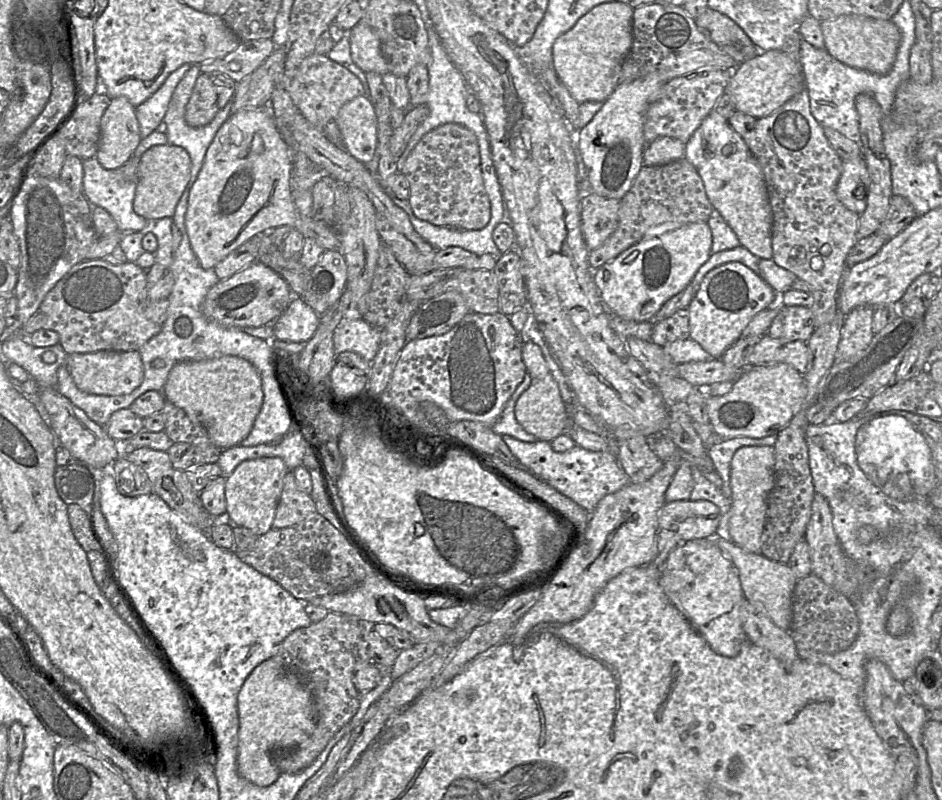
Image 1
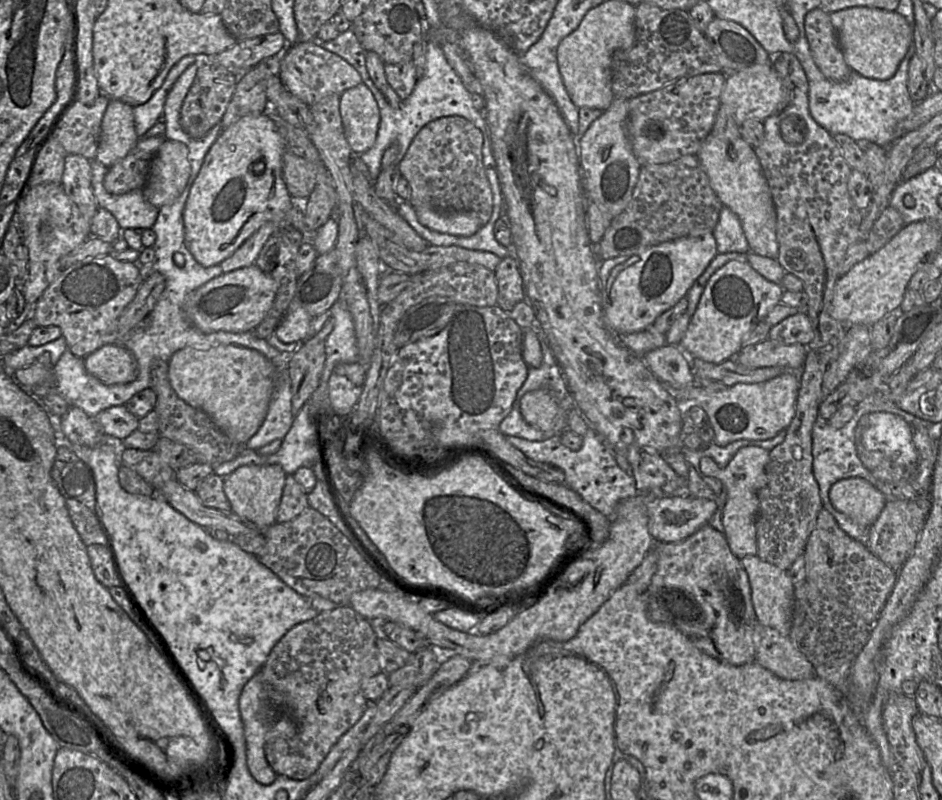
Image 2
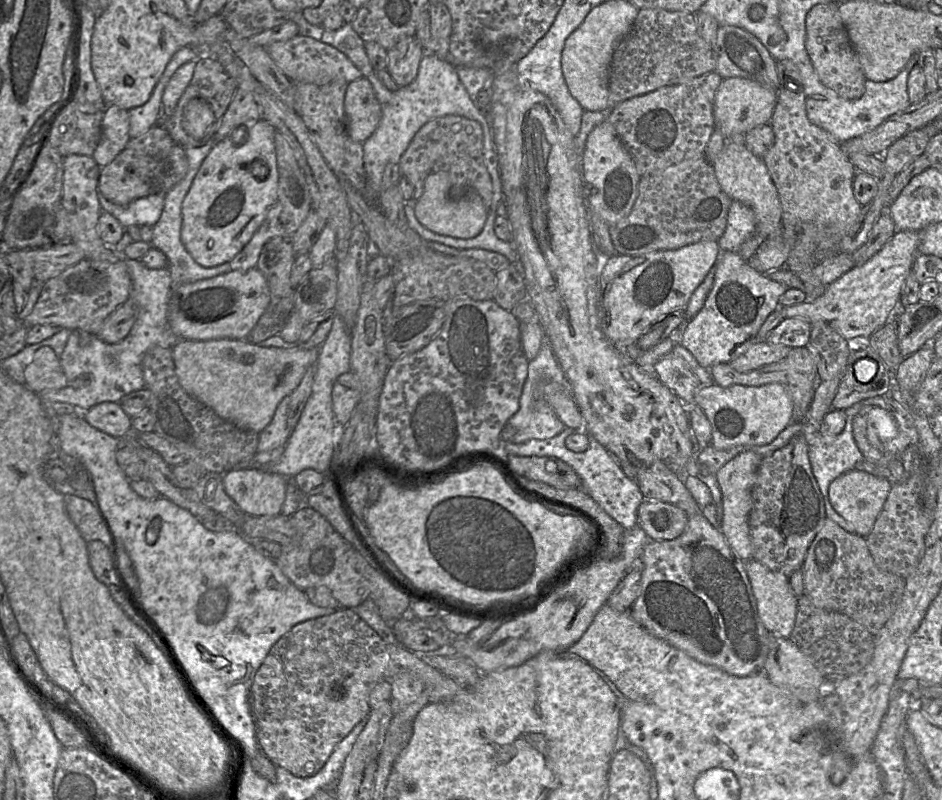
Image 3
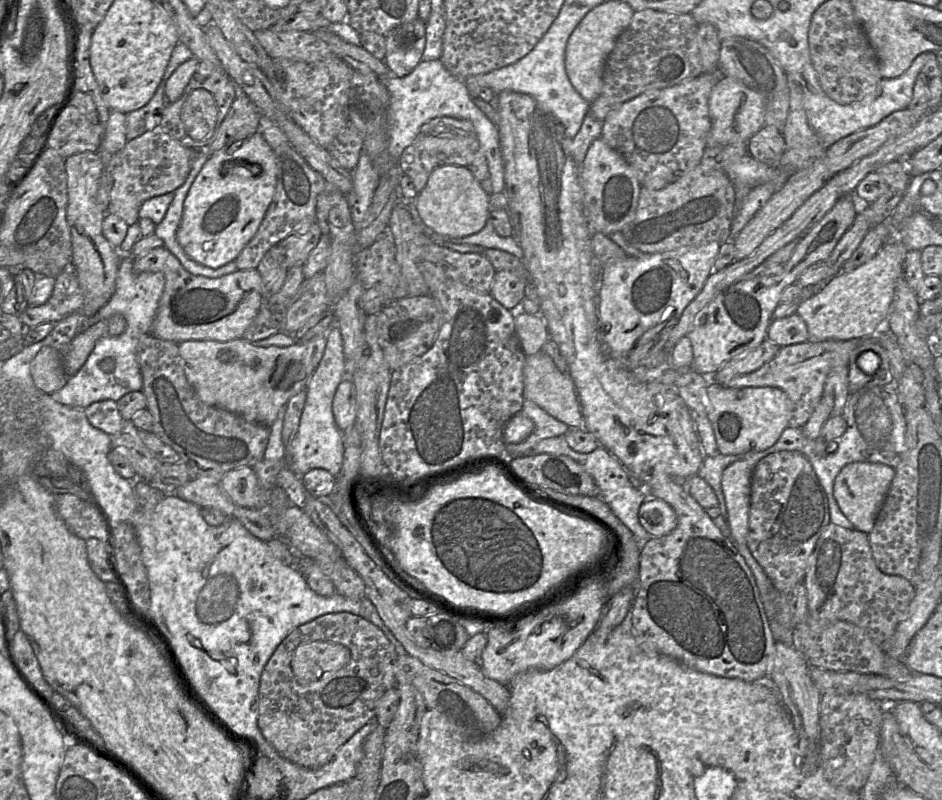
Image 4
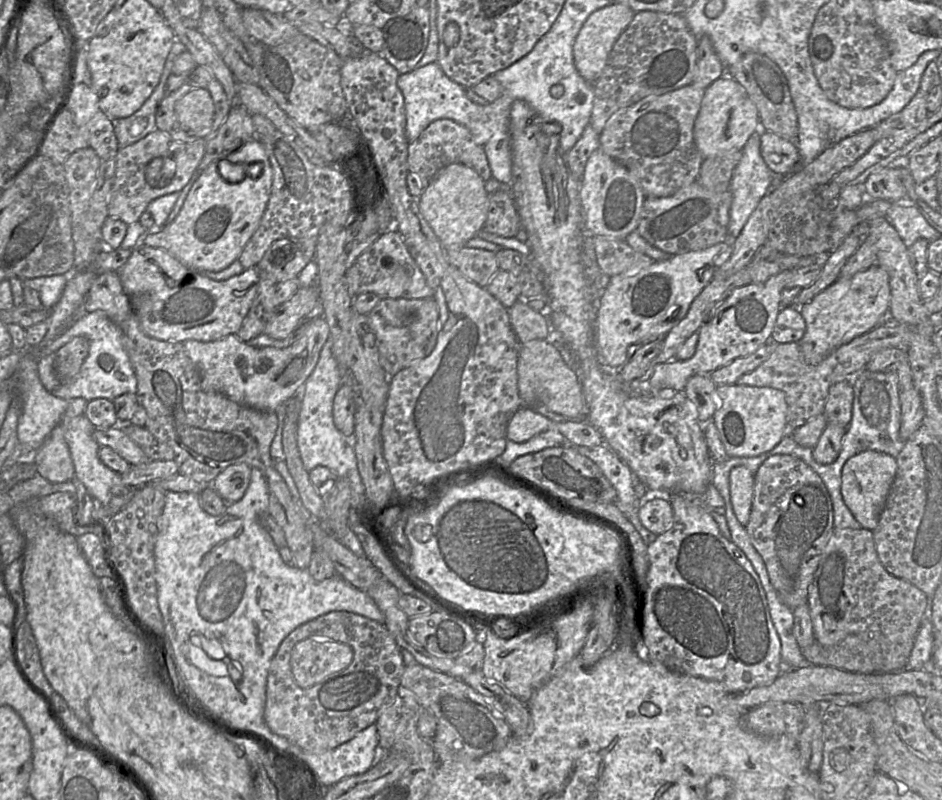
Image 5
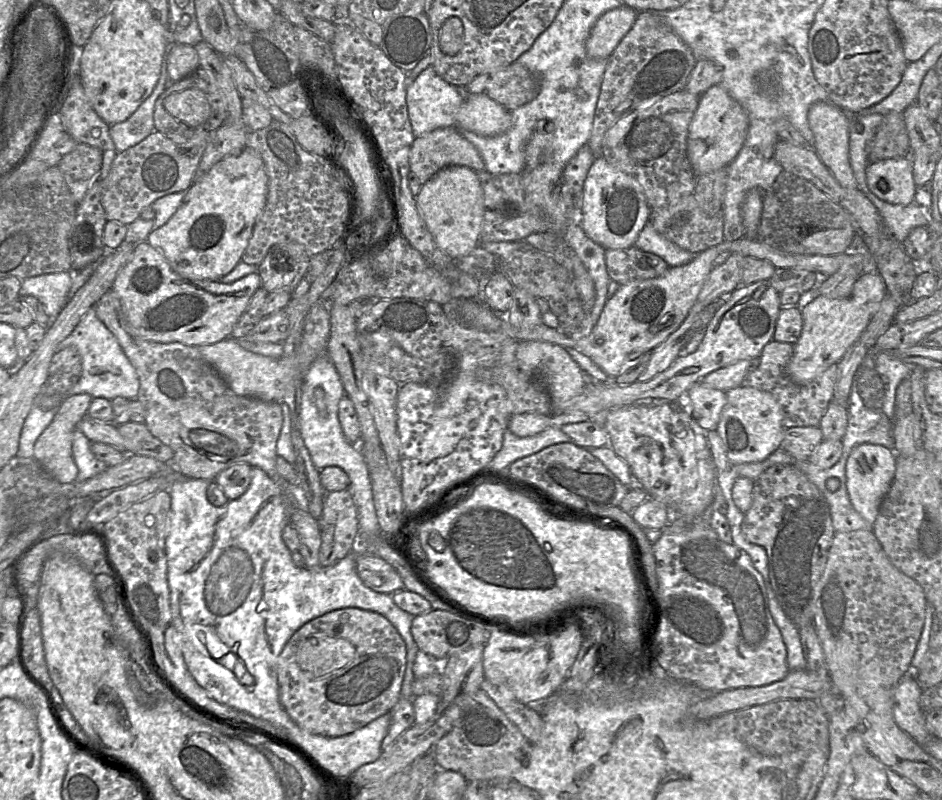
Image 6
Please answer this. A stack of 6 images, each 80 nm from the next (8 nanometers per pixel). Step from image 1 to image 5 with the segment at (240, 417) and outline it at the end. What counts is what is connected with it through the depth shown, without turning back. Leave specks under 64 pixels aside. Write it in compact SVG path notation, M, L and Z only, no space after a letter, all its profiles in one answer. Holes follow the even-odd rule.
M322 315L305 320L303 335L287 348L256 348L235 334L212 342L187 340L183 345L187 355L199 369L204 391L219 392L240 405L257 410L275 411L279 405L287 403L300 392L330 336L329 326Z

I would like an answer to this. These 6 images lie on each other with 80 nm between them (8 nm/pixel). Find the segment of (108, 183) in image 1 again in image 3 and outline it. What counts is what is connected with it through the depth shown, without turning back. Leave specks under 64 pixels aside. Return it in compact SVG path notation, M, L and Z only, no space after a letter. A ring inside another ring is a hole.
M99 191L98 199L102 210L112 214L124 228L143 225L153 227L161 217L165 195L164 193L151 194L124 206L107 200Z

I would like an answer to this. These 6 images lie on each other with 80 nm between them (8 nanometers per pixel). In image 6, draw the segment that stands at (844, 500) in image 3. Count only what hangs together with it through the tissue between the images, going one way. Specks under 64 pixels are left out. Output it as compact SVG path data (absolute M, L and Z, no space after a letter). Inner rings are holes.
M871 443L856 446L846 463L846 485L855 510L870 524L874 524L881 503L887 494L896 472L896 454L890 449Z

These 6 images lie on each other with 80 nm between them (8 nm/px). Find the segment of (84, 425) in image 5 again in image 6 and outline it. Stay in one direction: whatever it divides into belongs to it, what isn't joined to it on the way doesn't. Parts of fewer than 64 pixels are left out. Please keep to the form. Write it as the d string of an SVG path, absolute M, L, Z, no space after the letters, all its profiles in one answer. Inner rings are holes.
M75 429L72 434L71 451L78 471L77 482L90 479L106 469L92 453L89 439L78 429Z

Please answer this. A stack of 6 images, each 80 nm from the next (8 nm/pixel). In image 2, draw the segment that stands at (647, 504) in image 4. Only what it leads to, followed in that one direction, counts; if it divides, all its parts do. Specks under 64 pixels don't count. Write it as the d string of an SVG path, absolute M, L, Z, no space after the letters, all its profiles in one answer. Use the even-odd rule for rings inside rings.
M662 496L649 500L648 528L654 543L680 542L708 524L717 509L709 499Z

